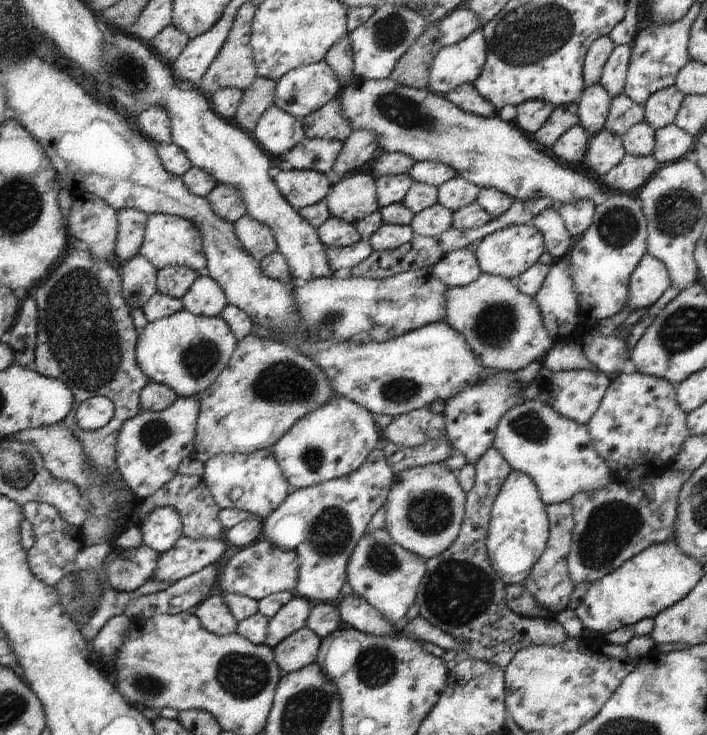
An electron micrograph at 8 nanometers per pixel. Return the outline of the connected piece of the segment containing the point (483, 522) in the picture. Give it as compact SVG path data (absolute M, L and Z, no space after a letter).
M490 447L490 450L478 460L475 464L474 486L470 488L470 492L466 492L465 514L460 534L452 546L446 549L446 552L426 561L426 572L415 597L415 604L420 607L418 616L437 626L452 638L460 640L464 644L464 657L470 660L486 661L488 664L494 664L494 666L503 669L510 664L519 650L527 646L558 646L558 644L565 644L566 638L569 638L555 616L550 618L521 617L512 612L506 604L505 582L498 578L498 573L490 564L486 548L486 535L488 534L492 505L512 469L496 448Z

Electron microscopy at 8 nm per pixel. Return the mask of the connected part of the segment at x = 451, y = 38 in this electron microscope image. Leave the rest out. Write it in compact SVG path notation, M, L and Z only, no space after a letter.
M460 6L449 12L437 23L439 42L442 47L458 44L468 38L474 30L480 28L478 16L466 6Z

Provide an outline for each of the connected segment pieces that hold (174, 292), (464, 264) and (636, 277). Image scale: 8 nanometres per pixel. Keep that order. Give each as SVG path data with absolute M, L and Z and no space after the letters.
M176 265L161 268L156 279L157 292L181 300L199 275L188 266Z
M468 249L450 252L431 269L450 288L468 286L482 274L476 257Z
M646 253L630 276L625 308L631 311L649 308L670 286L666 265Z

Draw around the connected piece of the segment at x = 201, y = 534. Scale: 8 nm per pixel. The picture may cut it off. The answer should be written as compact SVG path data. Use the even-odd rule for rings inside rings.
M176 473L170 482L164 484L150 498L139 501L139 504L140 512L136 515L138 520L144 518L146 514L150 514L154 508L172 506L180 515L184 537L192 538L192 540L200 540L200 538L224 539L224 528L218 520L220 508L204 479L198 475L186 476Z

